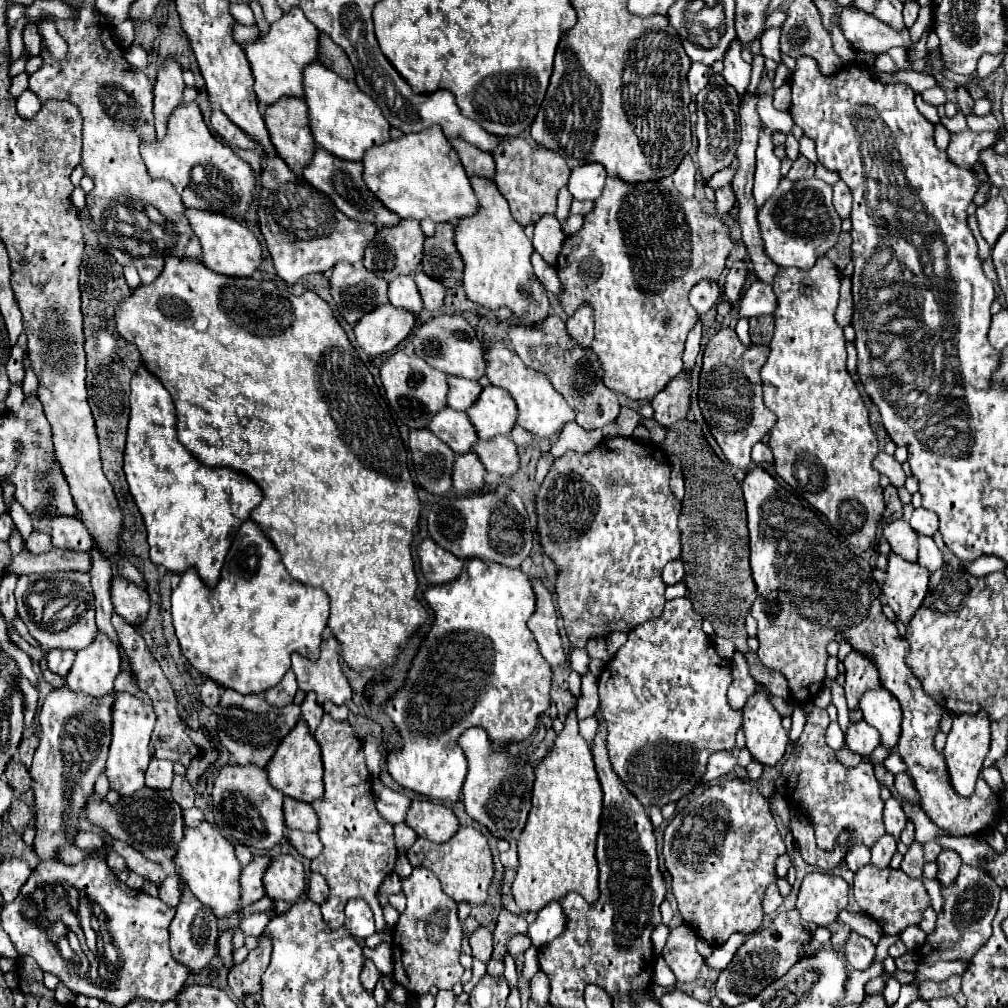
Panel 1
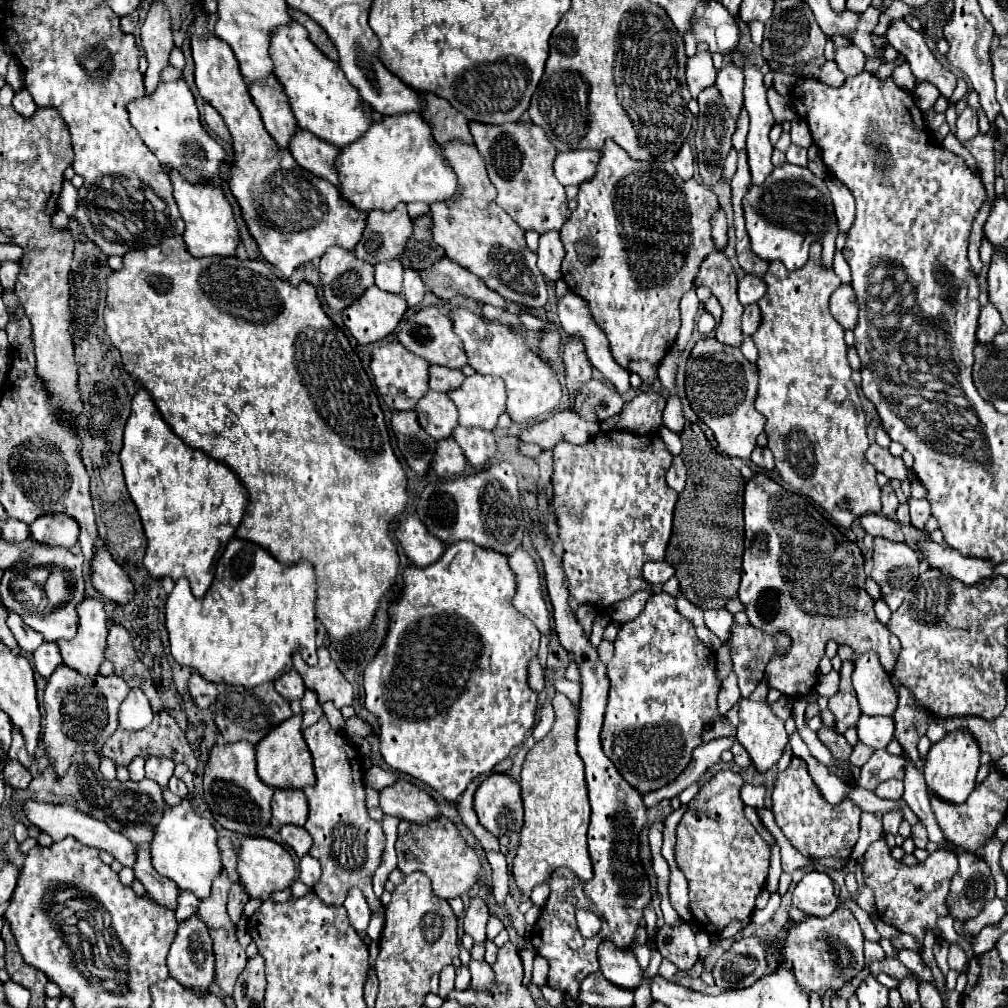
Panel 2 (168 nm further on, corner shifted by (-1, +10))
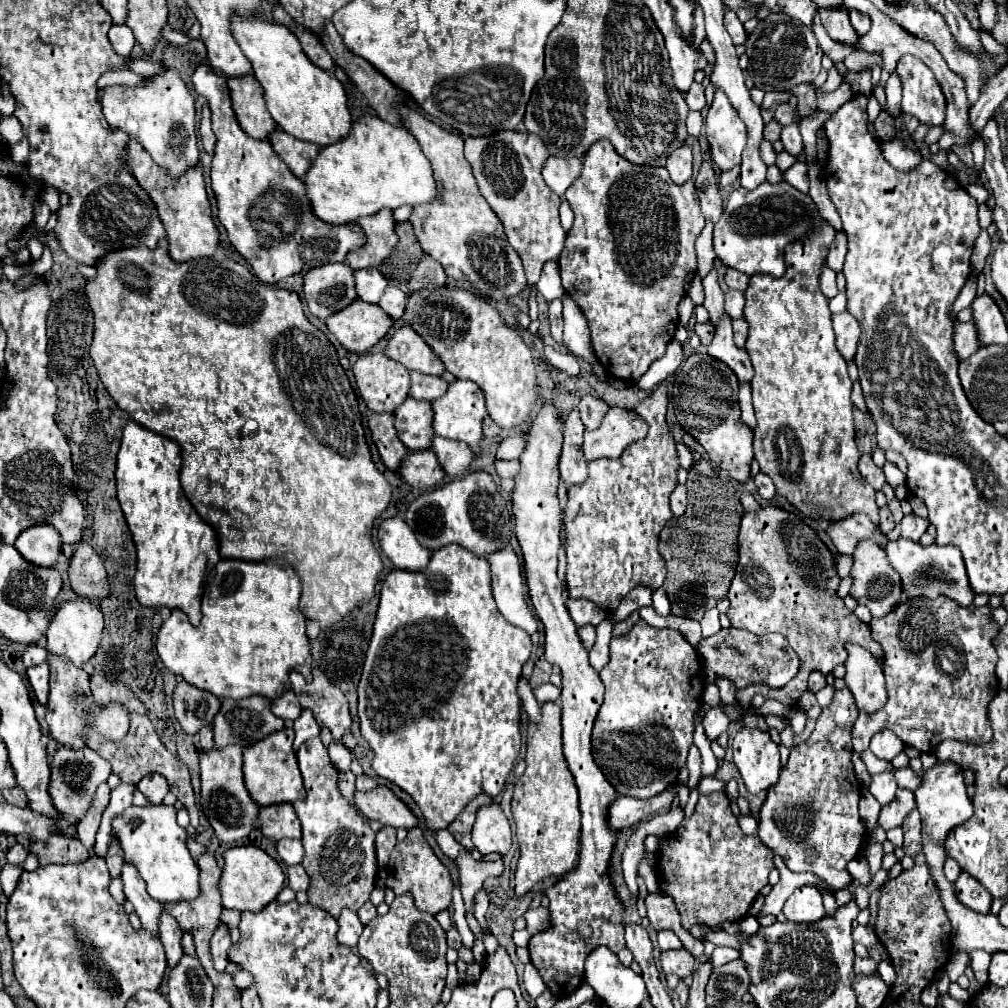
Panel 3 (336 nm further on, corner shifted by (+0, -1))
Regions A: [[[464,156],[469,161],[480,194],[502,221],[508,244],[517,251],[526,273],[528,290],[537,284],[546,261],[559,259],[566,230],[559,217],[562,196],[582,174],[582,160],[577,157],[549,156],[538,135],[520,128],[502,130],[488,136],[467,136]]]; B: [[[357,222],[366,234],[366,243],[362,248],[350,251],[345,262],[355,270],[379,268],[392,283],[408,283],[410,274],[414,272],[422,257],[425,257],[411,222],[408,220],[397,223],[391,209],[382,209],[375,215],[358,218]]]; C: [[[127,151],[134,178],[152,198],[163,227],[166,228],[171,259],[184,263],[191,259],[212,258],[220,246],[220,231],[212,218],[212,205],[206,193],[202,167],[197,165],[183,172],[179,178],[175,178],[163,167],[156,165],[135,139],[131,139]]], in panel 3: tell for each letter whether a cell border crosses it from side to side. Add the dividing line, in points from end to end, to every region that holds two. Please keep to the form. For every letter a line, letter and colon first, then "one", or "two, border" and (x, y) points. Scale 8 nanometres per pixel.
A: two, border (548, 155), (542, 164), (542, 178), (545, 184), (559, 197)
B: two, border (397, 223), (394, 230), (398, 240), (392, 251), (381, 262), (379, 268)
C: one

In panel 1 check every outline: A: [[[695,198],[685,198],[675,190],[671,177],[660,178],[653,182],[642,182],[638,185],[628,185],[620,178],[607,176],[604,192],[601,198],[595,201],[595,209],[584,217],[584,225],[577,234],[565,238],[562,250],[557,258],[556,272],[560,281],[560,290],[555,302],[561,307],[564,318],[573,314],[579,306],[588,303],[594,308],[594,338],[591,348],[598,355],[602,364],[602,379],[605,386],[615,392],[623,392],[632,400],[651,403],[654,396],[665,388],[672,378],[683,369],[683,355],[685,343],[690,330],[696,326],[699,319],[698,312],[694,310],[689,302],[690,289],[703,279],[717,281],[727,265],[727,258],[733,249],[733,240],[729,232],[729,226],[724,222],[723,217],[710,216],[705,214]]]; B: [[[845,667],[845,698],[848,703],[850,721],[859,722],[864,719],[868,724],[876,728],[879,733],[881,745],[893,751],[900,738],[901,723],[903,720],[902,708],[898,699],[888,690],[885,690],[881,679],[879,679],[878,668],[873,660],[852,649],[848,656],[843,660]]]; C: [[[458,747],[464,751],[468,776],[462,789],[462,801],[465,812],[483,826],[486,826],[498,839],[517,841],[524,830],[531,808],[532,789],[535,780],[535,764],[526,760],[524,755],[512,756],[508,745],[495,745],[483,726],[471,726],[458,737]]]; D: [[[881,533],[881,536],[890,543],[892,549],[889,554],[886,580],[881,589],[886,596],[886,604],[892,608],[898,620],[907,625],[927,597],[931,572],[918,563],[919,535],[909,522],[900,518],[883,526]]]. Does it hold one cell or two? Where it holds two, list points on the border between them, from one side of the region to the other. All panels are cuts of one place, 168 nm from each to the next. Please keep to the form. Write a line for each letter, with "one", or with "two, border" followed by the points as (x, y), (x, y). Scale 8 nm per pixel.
A: one
B: two, border (883, 687), (869, 689), (859, 699), (858, 706), (863, 718)
C: one
D: two, border (891, 553), (896, 553), (907, 561), (917, 563)

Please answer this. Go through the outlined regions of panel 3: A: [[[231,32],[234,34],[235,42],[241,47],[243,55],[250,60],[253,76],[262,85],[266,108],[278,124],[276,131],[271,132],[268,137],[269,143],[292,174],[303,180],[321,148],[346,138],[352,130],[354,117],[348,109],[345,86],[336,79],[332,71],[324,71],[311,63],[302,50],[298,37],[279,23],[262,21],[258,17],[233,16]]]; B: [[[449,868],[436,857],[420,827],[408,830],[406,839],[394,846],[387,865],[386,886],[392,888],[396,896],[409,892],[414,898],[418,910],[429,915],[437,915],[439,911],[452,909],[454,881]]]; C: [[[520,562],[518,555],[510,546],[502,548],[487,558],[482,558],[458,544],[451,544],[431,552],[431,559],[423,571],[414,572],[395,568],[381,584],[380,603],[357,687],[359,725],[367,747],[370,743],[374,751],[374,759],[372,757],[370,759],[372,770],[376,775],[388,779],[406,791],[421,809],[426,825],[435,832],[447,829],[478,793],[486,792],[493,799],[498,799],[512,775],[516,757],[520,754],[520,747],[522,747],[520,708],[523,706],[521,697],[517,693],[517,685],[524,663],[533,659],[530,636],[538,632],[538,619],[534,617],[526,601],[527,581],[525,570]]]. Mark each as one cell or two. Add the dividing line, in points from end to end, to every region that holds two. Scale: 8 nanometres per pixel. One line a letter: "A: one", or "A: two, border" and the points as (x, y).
A: two, border (278, 128), (282, 128), (295, 138), (313, 142), (320, 148)
B: one
C: two, border (487, 558), (491, 574), (490, 590), (497, 610), (508, 622), (523, 628), (530, 635)

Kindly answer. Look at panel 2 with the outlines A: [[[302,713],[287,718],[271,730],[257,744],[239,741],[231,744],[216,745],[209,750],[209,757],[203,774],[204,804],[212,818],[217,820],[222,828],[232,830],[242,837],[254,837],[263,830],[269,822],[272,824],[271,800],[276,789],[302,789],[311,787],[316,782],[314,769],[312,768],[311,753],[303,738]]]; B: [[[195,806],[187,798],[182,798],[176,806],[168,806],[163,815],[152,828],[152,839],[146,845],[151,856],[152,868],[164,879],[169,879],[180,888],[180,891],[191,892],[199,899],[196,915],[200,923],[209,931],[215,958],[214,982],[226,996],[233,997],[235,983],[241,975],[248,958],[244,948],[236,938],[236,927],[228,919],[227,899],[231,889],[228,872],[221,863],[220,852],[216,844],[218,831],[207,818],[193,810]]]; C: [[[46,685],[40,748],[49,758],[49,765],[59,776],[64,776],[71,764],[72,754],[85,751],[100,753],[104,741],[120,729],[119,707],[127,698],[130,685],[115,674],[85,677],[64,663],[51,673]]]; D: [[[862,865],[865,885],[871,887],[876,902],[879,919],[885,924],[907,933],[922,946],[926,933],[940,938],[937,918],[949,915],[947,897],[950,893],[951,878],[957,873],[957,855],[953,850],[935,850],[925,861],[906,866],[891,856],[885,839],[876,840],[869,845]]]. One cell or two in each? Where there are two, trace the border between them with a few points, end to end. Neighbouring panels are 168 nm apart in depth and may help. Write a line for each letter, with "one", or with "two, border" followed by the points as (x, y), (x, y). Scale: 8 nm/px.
A: two, border (254, 745), (257, 775), (263, 782), (275, 789)
B: two, border (222, 866), (211, 882), (209, 894), (199, 900)
C: one
D: one

